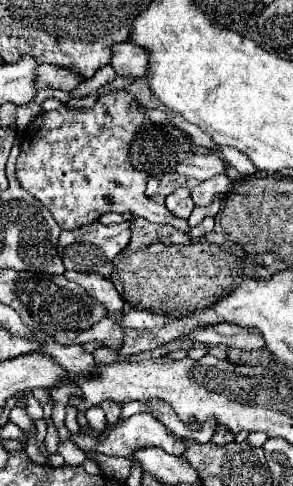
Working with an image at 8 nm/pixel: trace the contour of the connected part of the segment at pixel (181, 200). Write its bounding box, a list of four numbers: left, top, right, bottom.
[165,187,195,219]

